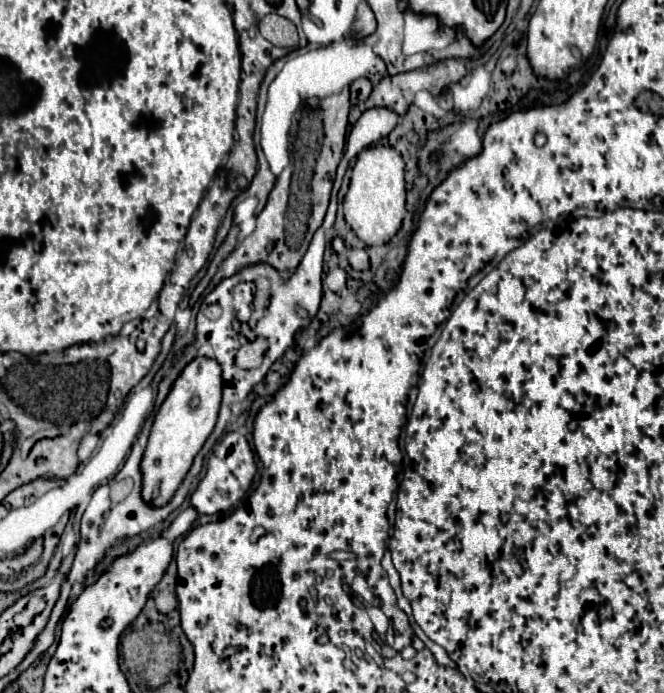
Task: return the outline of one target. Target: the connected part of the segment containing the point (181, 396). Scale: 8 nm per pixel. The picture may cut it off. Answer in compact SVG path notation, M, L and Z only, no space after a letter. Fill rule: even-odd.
M196 356L192 362L184 366L180 376L174 380L166 400L158 408L152 424L152 432L148 438L148 446L142 458L142 498L144 502L150 502L152 506L164 506L174 490L180 486L182 478L186 476L186 470L190 468L190 462L214 430L220 402L222 402L222 368L216 362L216 358ZM192 398L200 398L198 408L192 408Z

